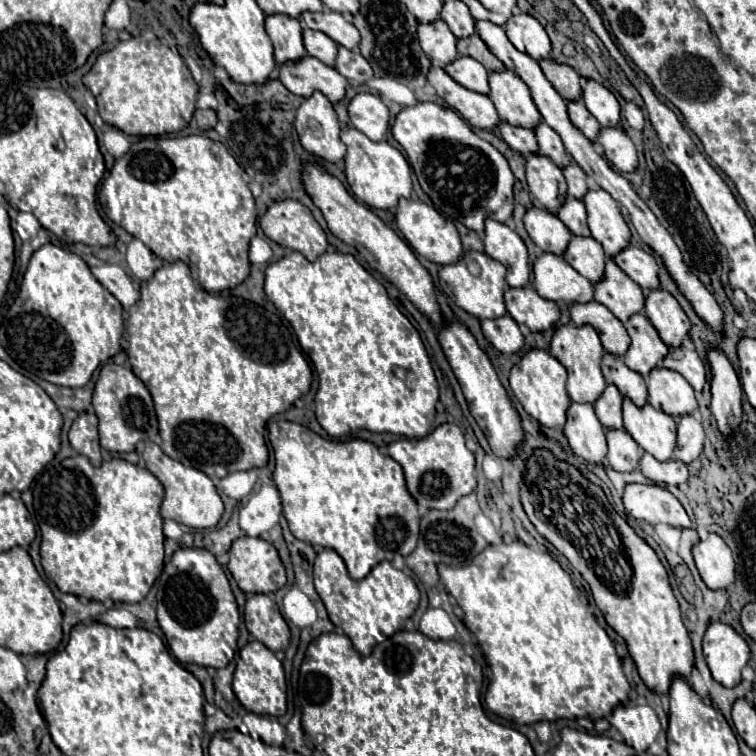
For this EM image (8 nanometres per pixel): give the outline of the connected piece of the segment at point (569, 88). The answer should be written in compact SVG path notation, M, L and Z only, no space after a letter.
M542 60L540 68L548 82L554 86L554 90L568 102L580 100L582 98L582 86L580 86L580 76L570 68L556 64L554 60Z

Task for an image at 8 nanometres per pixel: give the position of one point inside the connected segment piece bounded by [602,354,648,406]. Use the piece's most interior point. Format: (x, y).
(631, 386)

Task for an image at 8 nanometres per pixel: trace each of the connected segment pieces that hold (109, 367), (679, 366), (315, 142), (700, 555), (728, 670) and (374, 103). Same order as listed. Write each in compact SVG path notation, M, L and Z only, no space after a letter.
M114 362L102 366L96 380L92 404L100 420L100 446L108 452L132 452L136 442L152 440L158 434L152 396L128 366L118 366Z
M684 344L680 348L670 348L668 356L662 360L662 368L676 370L678 374L682 374L696 392L702 392L706 384L704 362L690 344Z
M314 92L314 96L302 102L294 128L306 152L332 164L344 162L346 146L340 140L338 116L334 106L322 92Z
M710 534L706 540L700 540L692 554L700 578L710 590L728 590L734 584L734 558L720 536Z
M710 622L704 636L704 658L714 680L726 688L734 688L742 680L742 668L750 660L746 640L724 622Z
M356 94L348 106L348 114L352 126L366 134L370 140L380 142L384 138L390 122L390 112L378 96Z

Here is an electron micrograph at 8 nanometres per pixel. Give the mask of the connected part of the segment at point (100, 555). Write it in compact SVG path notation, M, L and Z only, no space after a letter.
M76 454L62 462L52 462L36 478L32 494L34 514L42 534L42 568L60 592L100 602L144 600L144 596L160 576L164 564L164 534L160 516L164 488L152 472L118 458L112 458L110 462L104 462L96 468L86 456Z

